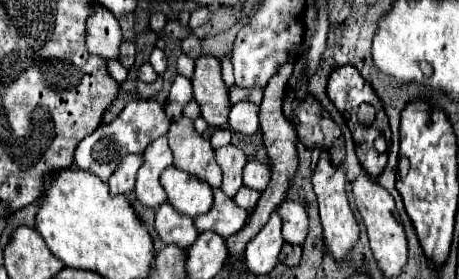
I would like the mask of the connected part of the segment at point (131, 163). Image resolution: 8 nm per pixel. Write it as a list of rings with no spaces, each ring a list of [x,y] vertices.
[[[125,155],[117,169],[113,171],[113,175],[109,177],[107,185],[111,187],[111,193],[117,195],[127,195],[133,191],[133,185],[135,185],[135,177],[137,177],[137,169],[143,165],[143,155]]]

